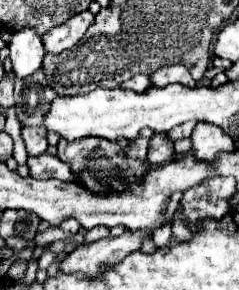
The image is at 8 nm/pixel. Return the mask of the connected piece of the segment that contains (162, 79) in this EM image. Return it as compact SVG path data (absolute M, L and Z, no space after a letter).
M184 65L160 67L158 71L154 71L150 75L150 79L152 79L152 85L156 85L156 87L166 87L170 83L182 83L186 87L196 87L196 81L190 77L188 67L184 67Z

